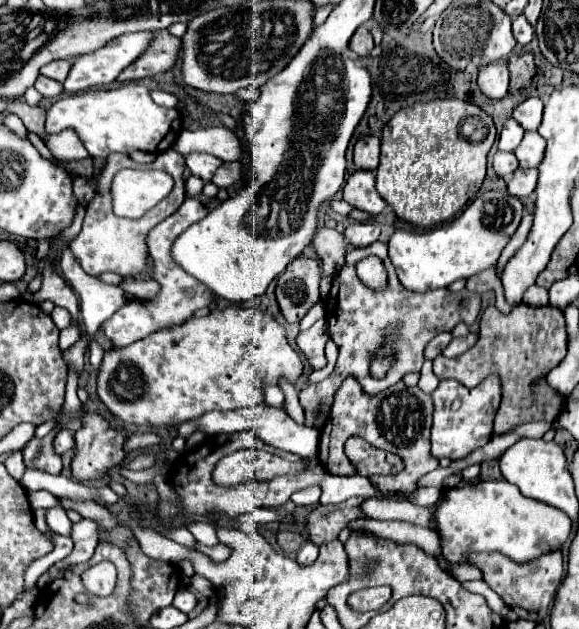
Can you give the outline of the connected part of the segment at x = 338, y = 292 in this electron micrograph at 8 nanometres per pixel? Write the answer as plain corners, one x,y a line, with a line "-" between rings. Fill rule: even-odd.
375,241
373,245
363,247
363,249
349,251
345,261
347,265
333,279
331,293
325,301
329,303
327,315
325,315
327,331
331,339
335,341
335,345
339,347
337,365
325,381
317,383
315,387
305,387
299,393
301,403
317,405
317,421
321,419
321,413
329,413
333,405
333,397
337,389
341,387
341,383
345,381
345,377
357,379
357,383
367,395
377,395
389,389
391,385
395,385
397,381
401,381
403,375
411,371
421,371
421,365
425,361
423,349
437,333
453,331
453,327
461,321
467,325
473,325
481,311
481,297
467,289
457,291
457,293
449,289
433,289
429,293
413,293
405,289
395,275
395,267
387,259
387,245
381,241
-
369,255
379,257
385,265
387,287
381,291
373,291
371,287
367,287
355,273
355,263
-
387,355
393,355
393,365
383,379
375,379
369,371
371,359
387,357

